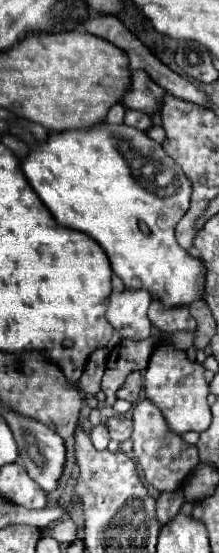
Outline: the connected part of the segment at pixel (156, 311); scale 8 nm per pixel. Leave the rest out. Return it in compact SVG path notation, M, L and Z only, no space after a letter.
M153 300L149 306L149 320L161 332L177 332L177 330L195 330L195 318L189 314L187 306L163 306L159 300Z

